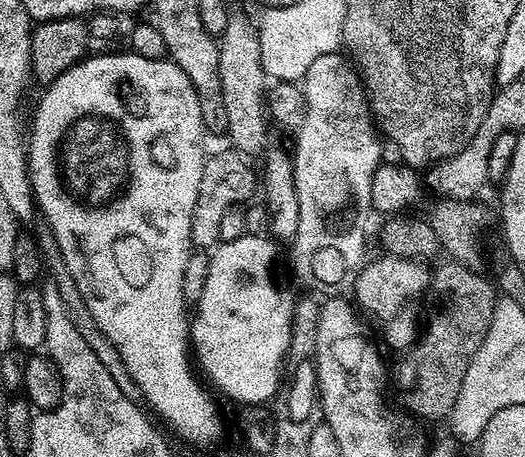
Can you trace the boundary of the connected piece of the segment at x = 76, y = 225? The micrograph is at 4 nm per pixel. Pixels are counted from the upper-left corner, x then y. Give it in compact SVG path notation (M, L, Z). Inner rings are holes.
M131 50L108 52L105 56L92 55L85 55L83 60L70 66L70 70L66 70L53 84L43 89L44 97L36 108L36 117L33 118L32 124L30 120L30 131L26 136L32 195L36 198L39 215L44 215L43 223L54 234L58 250L62 250L62 258L66 262L66 270L70 270L70 278L74 278L82 298L86 298L86 306L90 306L90 314L94 314L94 319L97 320L98 326L102 326L106 338L110 338L110 342L118 346L118 354L122 354L126 370L130 370L134 382L138 382L147 407L153 413L158 412L180 435L185 436L188 439L185 441L212 440L220 432L220 416L216 413L215 402L212 401L213 393L198 379L190 359L190 312L182 294L182 274L186 274L186 262L194 251L190 238L190 218L194 218L198 186L202 182L202 170L206 159L206 129L202 122L202 109L198 107L198 94L190 78L186 78L186 74L182 74L180 67L170 58L142 58Z

